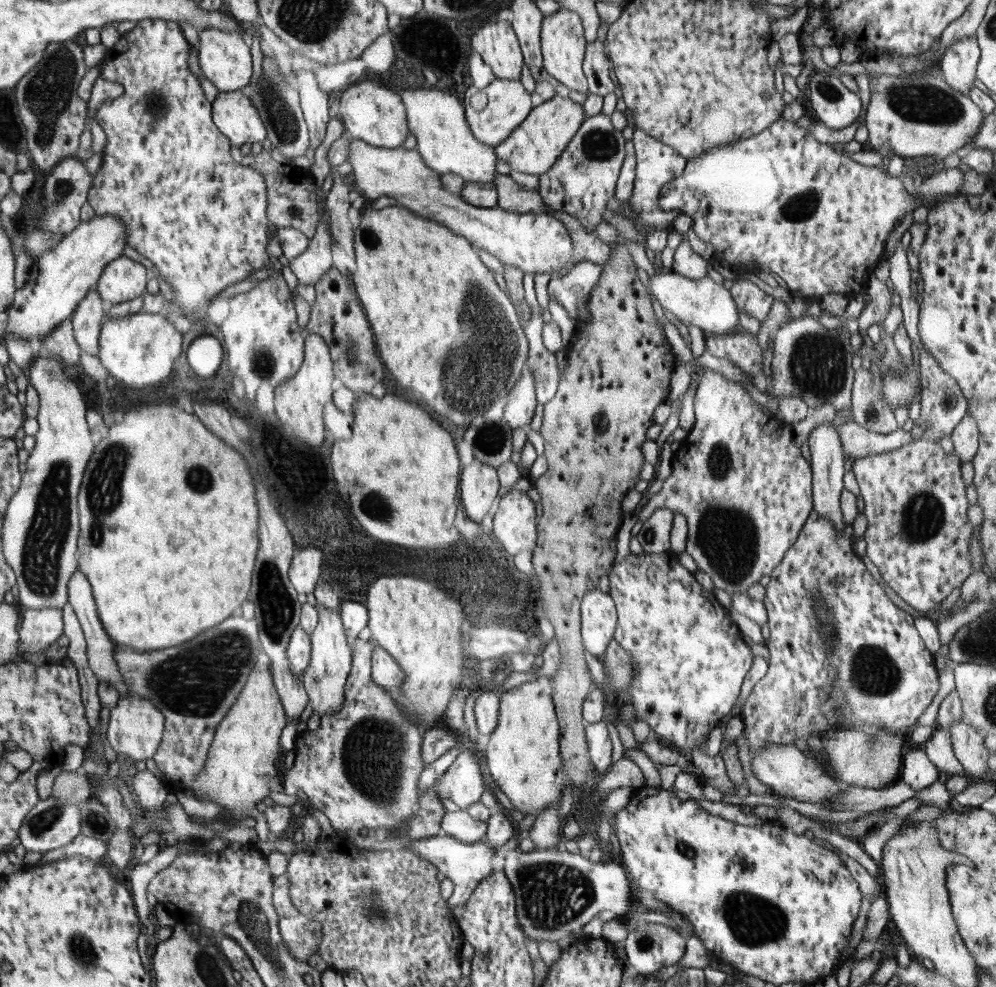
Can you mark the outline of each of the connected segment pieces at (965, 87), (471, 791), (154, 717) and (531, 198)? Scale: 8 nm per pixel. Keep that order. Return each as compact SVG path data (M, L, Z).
M976 36L957 40L944 51L936 68L954 90L970 95L976 80L980 55Z
M470 750L461 751L442 780L436 780L437 796L448 798L462 811L479 802L480 796L488 789L480 770L482 761L483 758L478 758Z
M134 694L120 697L111 710L106 737L111 748L118 754L126 754L138 764L152 759L164 739L166 716L151 700Z
M495 172L493 184L497 188L499 206L514 214L536 213L548 210L540 193L518 185L510 175Z

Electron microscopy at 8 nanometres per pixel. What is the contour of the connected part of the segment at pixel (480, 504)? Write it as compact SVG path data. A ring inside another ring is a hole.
M475 458L464 467L460 477L460 494L470 520L481 522L494 506L493 502L498 501L500 486L499 474L493 466Z

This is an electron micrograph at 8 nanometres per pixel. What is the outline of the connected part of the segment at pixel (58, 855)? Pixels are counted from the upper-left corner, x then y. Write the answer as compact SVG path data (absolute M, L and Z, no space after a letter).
M80 833L70 844L44 853L40 864L51 863L74 855L82 855L98 860L107 852L107 841L87 837Z

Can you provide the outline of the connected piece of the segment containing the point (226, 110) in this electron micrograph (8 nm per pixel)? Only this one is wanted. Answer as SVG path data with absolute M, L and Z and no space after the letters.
M246 91L219 92L212 103L212 107L213 123L229 137L234 146L241 147L242 144L248 144L248 142L251 144L263 142L267 138L266 127L258 111L252 106L252 102L246 98Z

